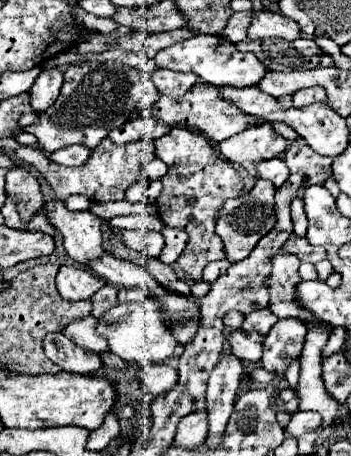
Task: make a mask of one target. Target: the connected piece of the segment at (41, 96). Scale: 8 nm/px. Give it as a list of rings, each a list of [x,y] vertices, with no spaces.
[[[45,68],[31,88],[31,106],[37,114],[45,112],[59,96],[63,86],[63,72],[61,68]]]

